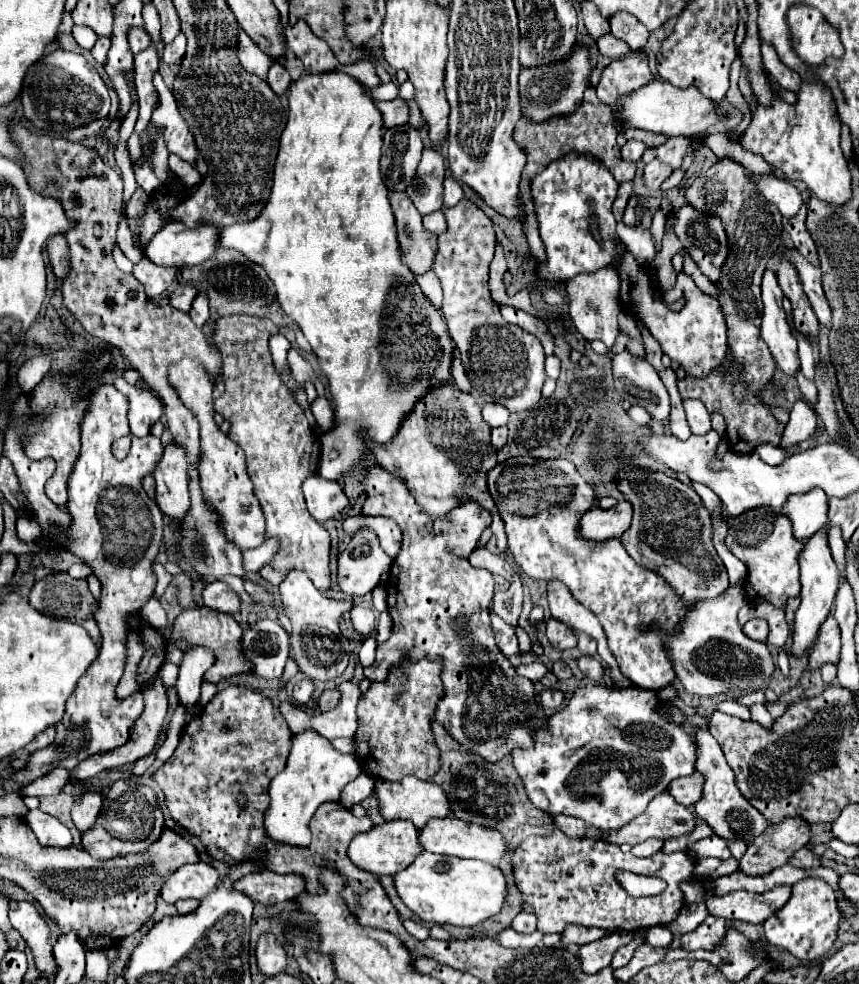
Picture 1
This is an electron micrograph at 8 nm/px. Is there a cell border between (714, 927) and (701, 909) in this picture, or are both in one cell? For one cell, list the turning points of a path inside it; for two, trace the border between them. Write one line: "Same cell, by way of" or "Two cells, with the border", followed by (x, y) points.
Two cells, with the border (676, 937), (681, 937), (683, 934), (691, 933), (709, 915)

